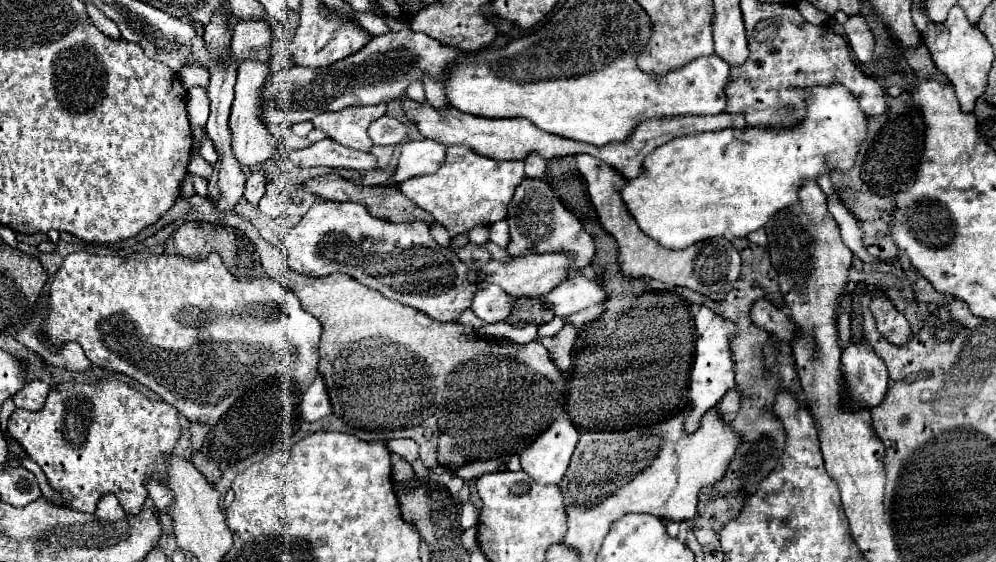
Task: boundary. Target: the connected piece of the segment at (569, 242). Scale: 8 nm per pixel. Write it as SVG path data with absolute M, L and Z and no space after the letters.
M525 178L517 188L507 216L511 228L511 244L507 246L507 254L513 258L525 254L547 254L547 252L569 252L575 256L569 272L581 272L587 268L595 256L593 238L583 230L581 222L555 198L553 190L543 180Z

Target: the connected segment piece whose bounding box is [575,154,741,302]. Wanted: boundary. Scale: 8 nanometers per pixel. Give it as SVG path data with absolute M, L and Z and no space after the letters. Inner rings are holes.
M581 154L575 160L577 160L579 172L583 174L583 178L587 182L587 192L595 206L595 212L597 212L597 218L599 218L603 230L617 240L619 268L621 268L623 276L653 278L653 280L661 280L669 286L683 286L683 288L703 294L715 302L719 302L727 296L727 292L733 288L733 284L741 272L739 252L727 238L703 240L703 242L691 244L683 250L671 250L671 248L657 244L655 240L651 240L637 228L635 220L629 216L629 212L621 200L621 188L625 186L625 178L617 176L617 172L613 172L605 162L601 162L593 156ZM699 252L701 252L701 260L695 260L699 256Z

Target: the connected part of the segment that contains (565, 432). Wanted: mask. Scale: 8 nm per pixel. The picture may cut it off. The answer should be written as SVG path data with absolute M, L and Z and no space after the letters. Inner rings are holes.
M555 420L521 452L521 468L537 484L559 484L577 440L579 432L569 420Z

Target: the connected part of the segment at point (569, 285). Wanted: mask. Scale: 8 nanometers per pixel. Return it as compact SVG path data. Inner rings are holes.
M577 274L563 280L553 292L541 296L541 304L543 308L553 310L555 316L567 318L573 312L585 310L595 304L603 304L605 298L605 290L599 286L595 278Z

